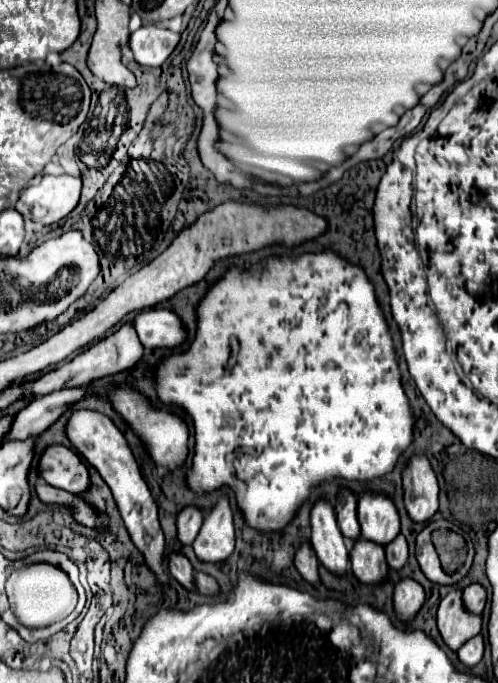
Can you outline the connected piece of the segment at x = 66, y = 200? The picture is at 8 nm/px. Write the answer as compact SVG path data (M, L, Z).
M46 174L38 184L28 186L14 208L28 220L40 224L54 224L68 216L80 198L82 180L70 174Z

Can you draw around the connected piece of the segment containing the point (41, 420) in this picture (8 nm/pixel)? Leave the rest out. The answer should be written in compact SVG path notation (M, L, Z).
M84 388L78 390L60 390L48 396L42 396L38 400L32 400L28 406L24 406L12 420L10 430L4 434L4 444L12 440L26 440L30 436L36 436L50 428L64 410L80 400L84 396Z

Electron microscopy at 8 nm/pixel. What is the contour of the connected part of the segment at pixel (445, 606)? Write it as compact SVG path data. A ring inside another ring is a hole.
M450 592L438 606L438 630L444 640L444 644L458 652L462 644L466 644L470 638L480 634L482 618L472 616L464 612L464 604L460 602L462 592Z

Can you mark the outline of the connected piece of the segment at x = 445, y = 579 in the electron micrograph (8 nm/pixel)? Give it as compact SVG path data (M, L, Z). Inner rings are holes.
M424 528L418 534L418 540L416 540L416 560L420 564L420 570L424 572L424 576L430 582L440 584L440 586L448 586L448 584L456 584L458 582L454 574L442 572L438 554L436 554L432 542L430 542L430 528Z

